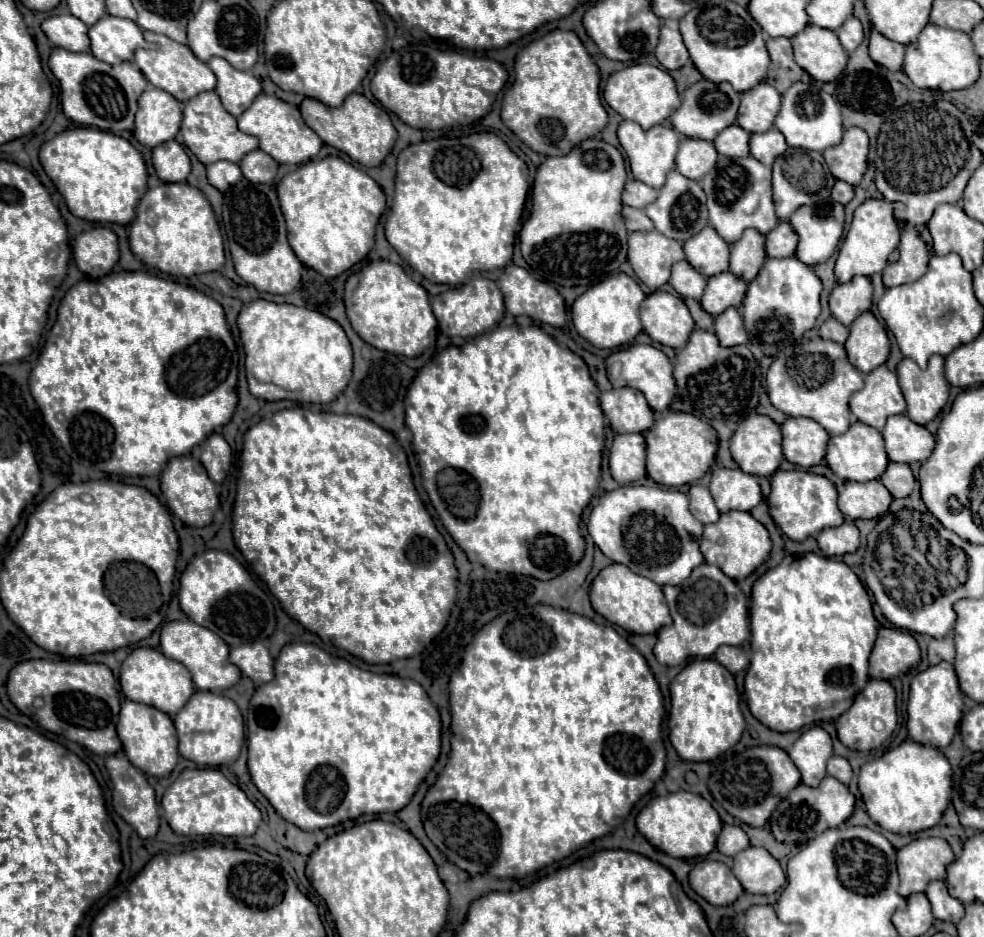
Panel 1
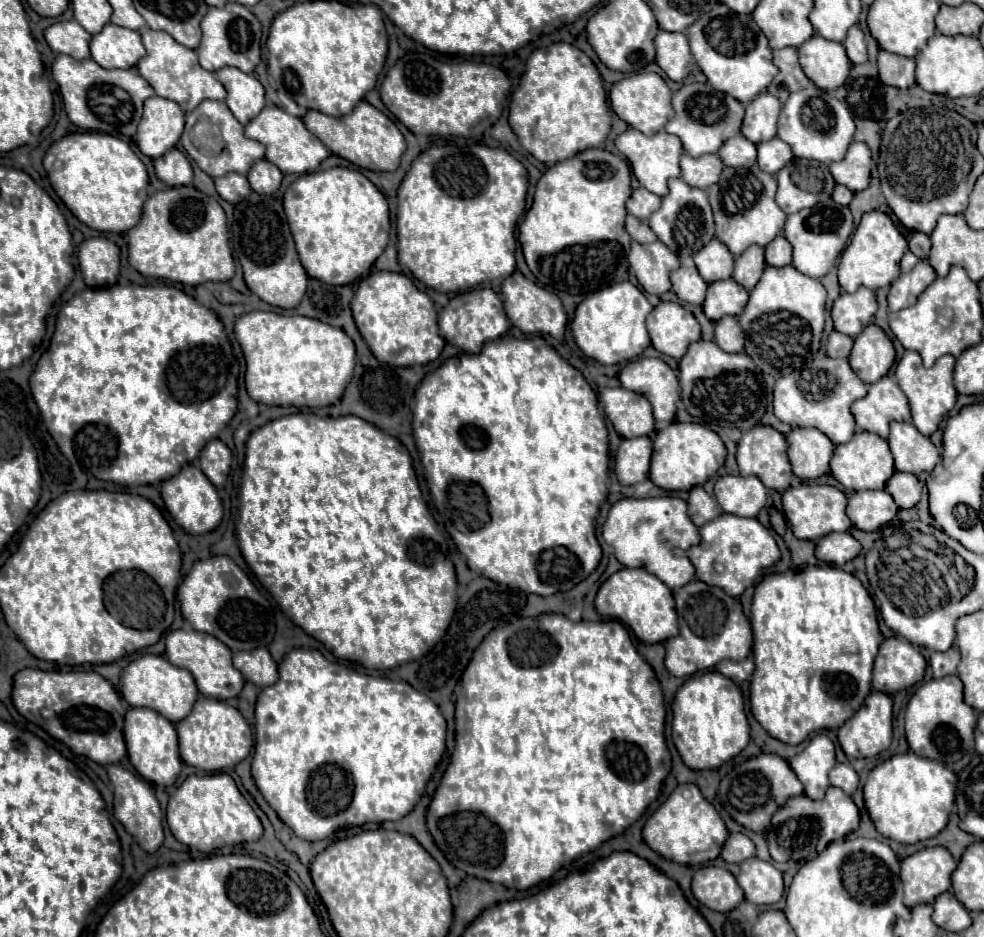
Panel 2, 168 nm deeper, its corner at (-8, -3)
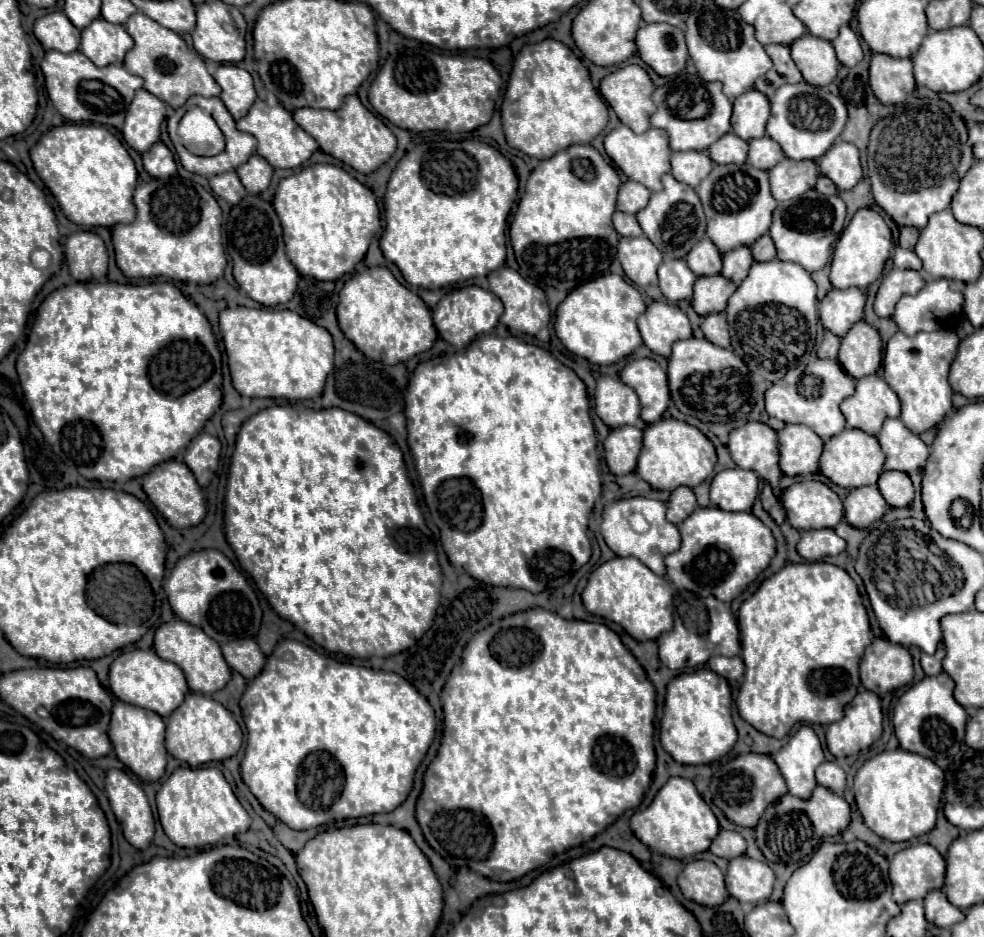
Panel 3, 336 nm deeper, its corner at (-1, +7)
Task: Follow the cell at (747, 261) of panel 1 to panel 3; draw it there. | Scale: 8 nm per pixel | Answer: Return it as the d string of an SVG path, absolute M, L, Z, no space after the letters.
M744 246L728 252L722 256L722 276L732 280L736 286L748 276L748 270L752 266L752 252Z

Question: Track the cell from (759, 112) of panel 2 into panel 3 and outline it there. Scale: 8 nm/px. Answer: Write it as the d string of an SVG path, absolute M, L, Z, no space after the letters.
M748 90L734 100L732 132L742 140L762 138L766 134L766 120L770 116L768 98L758 90Z

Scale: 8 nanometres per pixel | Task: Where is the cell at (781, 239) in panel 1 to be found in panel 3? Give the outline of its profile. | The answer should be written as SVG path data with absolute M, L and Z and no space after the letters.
M764 234L754 246L752 246L752 256L756 262L770 262L776 258L776 248L772 244L772 238Z

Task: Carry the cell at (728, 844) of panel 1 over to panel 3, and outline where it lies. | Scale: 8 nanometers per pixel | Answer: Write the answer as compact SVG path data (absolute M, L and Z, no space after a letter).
M720 830L720 834L714 838L714 842L710 846L710 852L720 858L732 860L732 858L742 856L746 852L746 840L738 832Z

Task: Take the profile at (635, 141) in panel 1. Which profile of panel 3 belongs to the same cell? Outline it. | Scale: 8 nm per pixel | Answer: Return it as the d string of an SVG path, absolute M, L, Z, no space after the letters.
M618 126L610 134L606 134L606 138L604 138L604 150L606 150L608 158L630 180L644 184L650 192L658 192L662 188L660 176L666 174L666 172L670 172L670 154L672 154L672 150L668 148L668 134L664 130L650 128L648 132L644 132L642 136L638 136L630 128Z

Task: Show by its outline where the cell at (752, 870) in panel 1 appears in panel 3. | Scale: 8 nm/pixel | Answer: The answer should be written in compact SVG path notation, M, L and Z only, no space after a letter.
M738 856L734 860L728 862L728 872L726 872L726 890L732 898L738 898L738 902L746 902L746 904L758 904L760 900L768 900L772 894L772 886L774 886L774 872L770 870L768 864L752 860L748 856Z

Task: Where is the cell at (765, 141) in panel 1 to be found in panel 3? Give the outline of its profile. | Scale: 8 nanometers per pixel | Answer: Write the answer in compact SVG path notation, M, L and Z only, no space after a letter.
M762 136L756 140L750 140L750 152L748 152L748 160L754 168L760 170L770 170L772 166L776 166L782 158L784 152L780 148L780 144L776 144L770 136Z

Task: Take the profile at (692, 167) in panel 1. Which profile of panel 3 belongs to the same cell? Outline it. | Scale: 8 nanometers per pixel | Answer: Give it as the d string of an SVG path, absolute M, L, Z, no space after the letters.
M674 152L672 154L672 176L688 186L698 186L698 182L708 176L714 162L706 152Z

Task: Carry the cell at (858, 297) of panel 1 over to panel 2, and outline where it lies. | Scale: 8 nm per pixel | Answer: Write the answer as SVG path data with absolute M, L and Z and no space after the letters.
M861 286L857 292L841 292L831 308L831 318L835 328L851 338L855 338L867 324L871 324L877 312L875 292Z

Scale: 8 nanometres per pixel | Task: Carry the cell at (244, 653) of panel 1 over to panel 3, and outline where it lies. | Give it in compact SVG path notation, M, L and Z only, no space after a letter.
M252 638L234 640L234 642L224 644L222 654L224 654L224 660L228 662L228 666L232 670L240 672L246 680L256 678L266 664L264 654L260 652L258 644Z

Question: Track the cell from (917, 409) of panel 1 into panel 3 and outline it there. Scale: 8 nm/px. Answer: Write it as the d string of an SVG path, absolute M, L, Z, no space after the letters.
M954 330L940 332L918 332L916 336L906 336L896 332L884 354L884 380L896 392L902 404L900 420L914 434L922 434L942 422L942 418L952 410L952 388L948 384L948 370L956 356L960 338Z

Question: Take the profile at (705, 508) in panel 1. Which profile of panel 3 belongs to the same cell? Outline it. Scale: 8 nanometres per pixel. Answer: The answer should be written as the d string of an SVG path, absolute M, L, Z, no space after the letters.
M680 486L680 488L672 490L672 494L670 494L668 502L666 502L666 508L668 508L666 510L666 520L678 526L694 512L696 496L694 496L694 492L690 488Z

